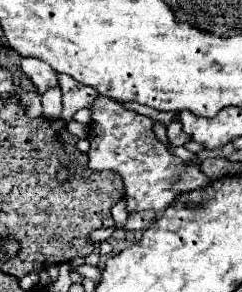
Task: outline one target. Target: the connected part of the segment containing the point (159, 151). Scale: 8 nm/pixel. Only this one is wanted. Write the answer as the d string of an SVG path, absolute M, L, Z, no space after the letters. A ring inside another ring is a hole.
M99 96L91 102L91 122L87 126L87 140L91 142L89 168L95 172L113 170L125 182L125 202L129 212L141 210L165 210L171 206L181 192L205 188L209 178L193 162L183 162L181 158L169 154L169 150L157 140L153 126L155 122L147 116L141 116L133 110L127 110L123 104Z

